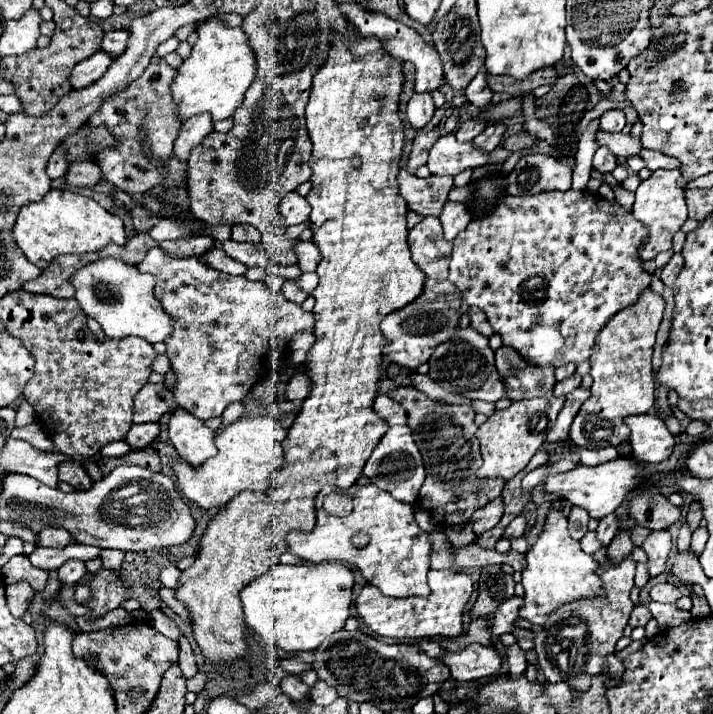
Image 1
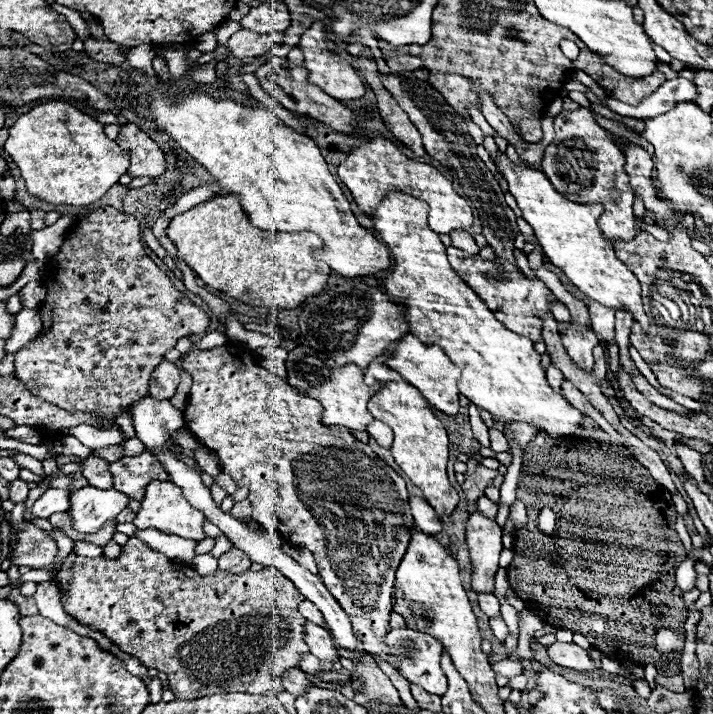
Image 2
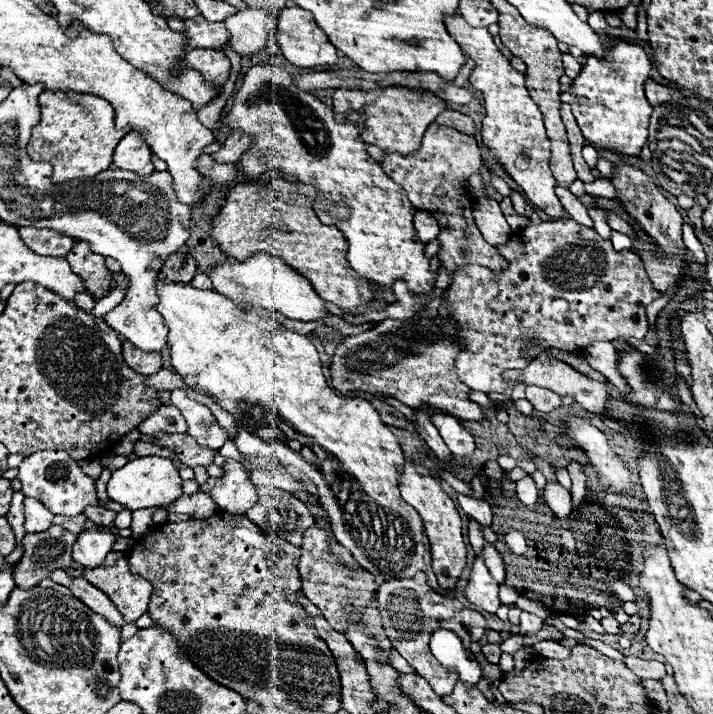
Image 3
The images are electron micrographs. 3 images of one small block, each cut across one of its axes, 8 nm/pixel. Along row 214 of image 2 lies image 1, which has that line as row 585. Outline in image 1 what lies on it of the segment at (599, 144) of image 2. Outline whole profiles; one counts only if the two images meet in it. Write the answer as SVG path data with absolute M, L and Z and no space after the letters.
M632 558L622 560L618 566L612 566L608 562L600 564L600 578L606 594L598 596L596 600L580 600L566 604L564 608L560 608L560 612L554 612L548 618L548 624L544 624L542 632L536 634L534 644L540 668L550 684L568 682L572 690L586 692L592 676L608 674L606 656L614 654L616 642L622 638L622 632L634 608L630 600L630 590L634 586L634 572L636 562Z

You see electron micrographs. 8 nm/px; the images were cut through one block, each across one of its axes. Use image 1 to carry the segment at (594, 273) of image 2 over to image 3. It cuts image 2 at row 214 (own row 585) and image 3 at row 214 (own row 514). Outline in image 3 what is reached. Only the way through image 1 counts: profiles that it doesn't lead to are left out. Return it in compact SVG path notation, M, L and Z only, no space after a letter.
M456 14L446 18L446 26L452 38L456 38L456 42L460 44L460 50L464 50L464 54L476 62L474 72L470 74L470 86L482 94L486 106L486 116L482 120L480 132L482 146L488 148L490 154L504 166L504 170L524 190L526 198L532 204L536 204L552 218L564 218L566 212L554 192L556 180L548 168L550 142L546 138L542 114L528 96L524 74L516 72L510 66L508 58L504 58L504 54L496 48L486 28L472 28L462 16Z

